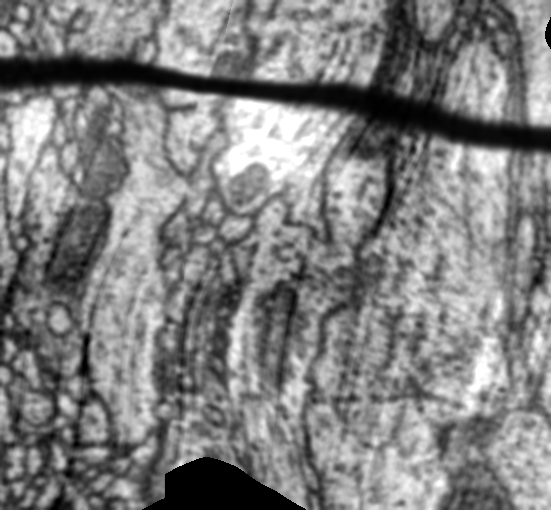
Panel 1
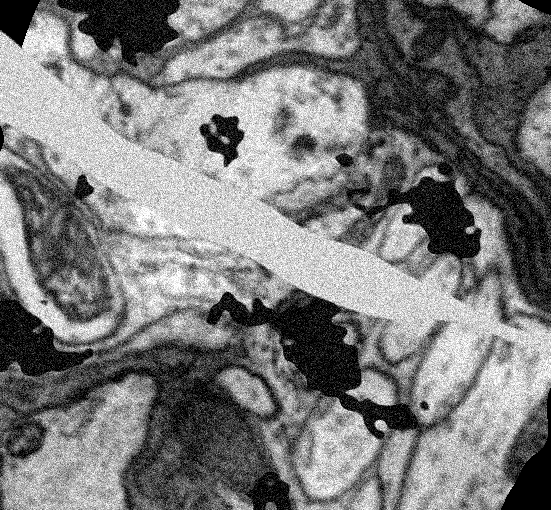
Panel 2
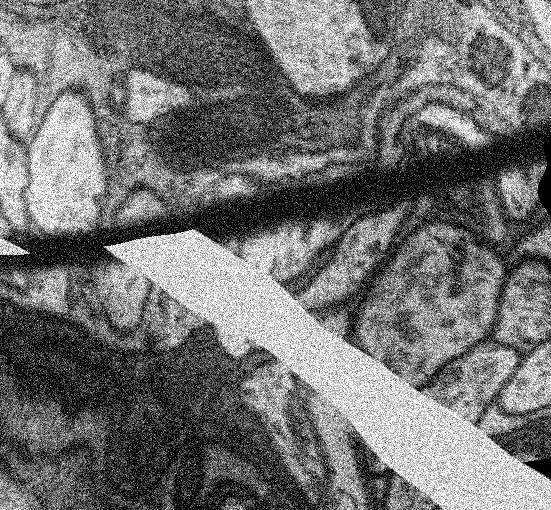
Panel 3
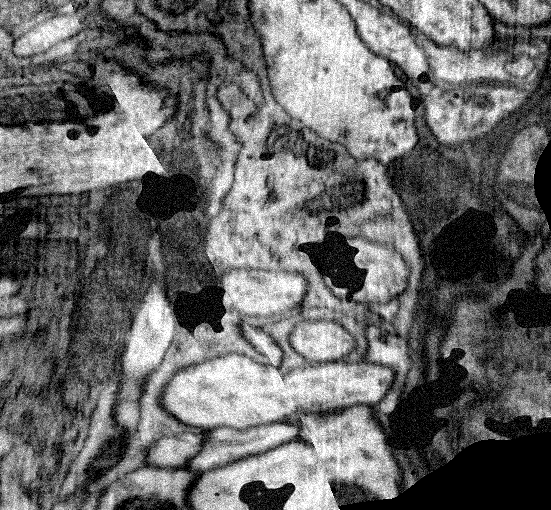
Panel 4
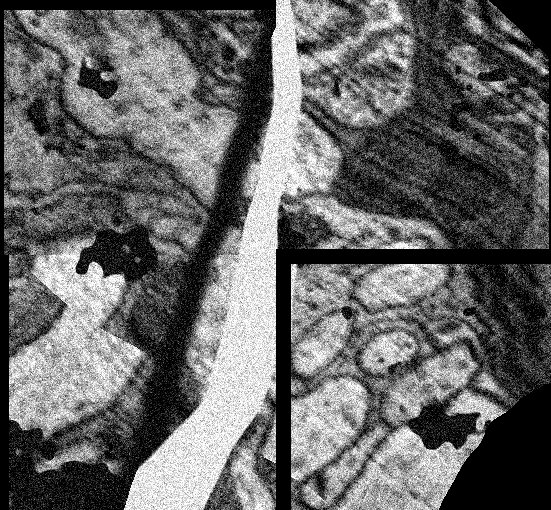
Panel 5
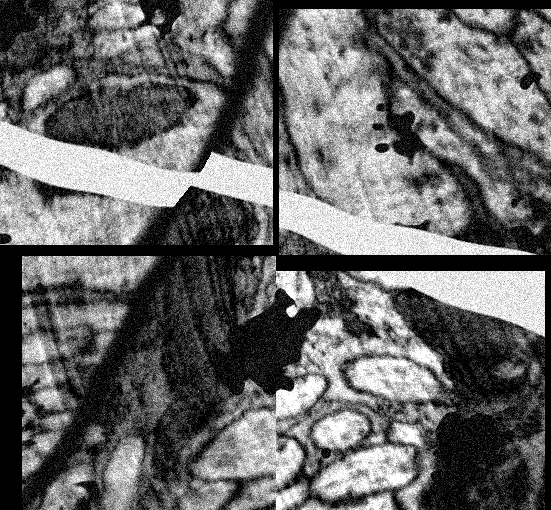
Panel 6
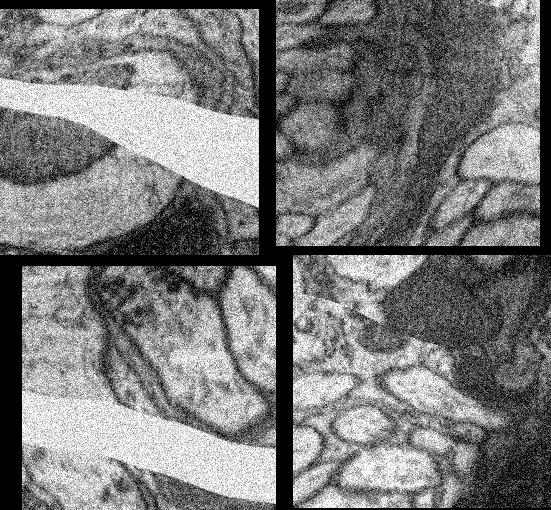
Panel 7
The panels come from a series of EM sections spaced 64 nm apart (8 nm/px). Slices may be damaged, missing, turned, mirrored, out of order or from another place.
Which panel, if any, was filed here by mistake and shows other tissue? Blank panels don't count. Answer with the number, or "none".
1

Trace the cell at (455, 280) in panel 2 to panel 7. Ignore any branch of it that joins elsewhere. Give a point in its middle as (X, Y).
(365, 425)

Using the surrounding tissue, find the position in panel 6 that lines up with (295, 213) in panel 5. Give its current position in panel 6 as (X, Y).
(338, 290)

